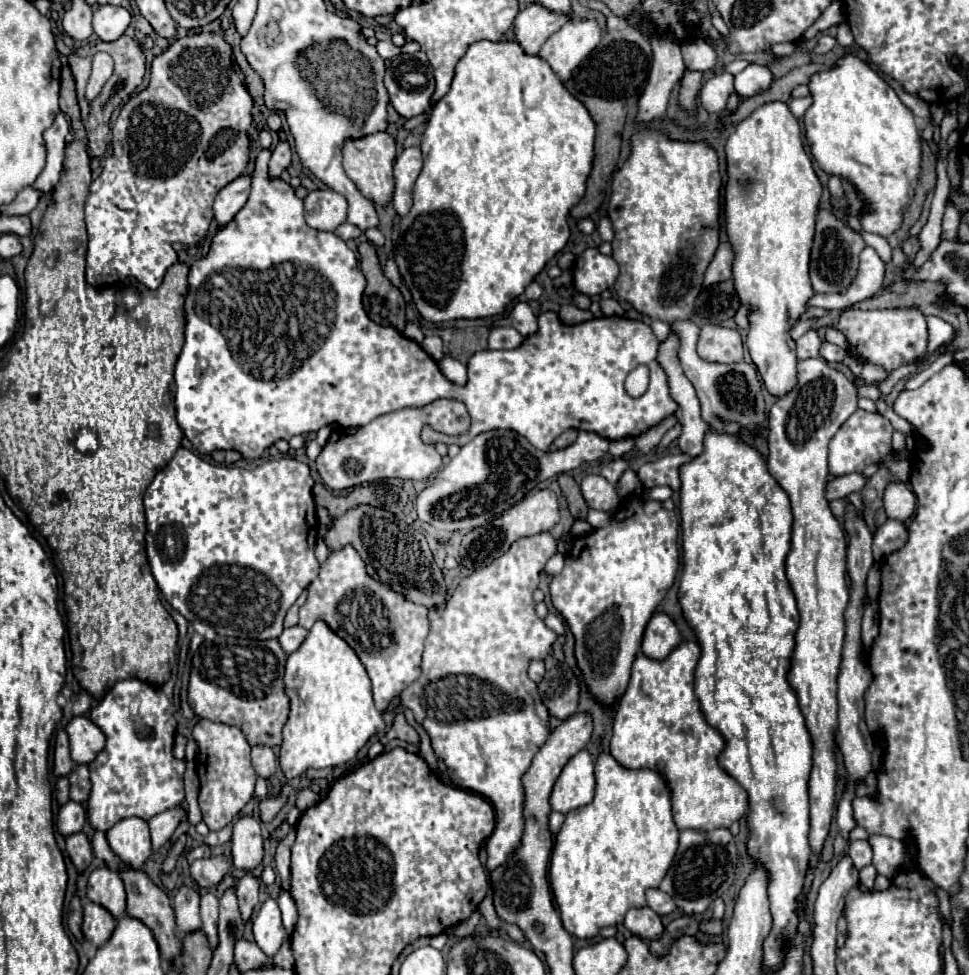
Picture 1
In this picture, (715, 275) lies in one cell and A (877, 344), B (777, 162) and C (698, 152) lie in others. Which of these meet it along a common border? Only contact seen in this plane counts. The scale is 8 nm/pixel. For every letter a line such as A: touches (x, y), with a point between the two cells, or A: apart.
A: apart
B: touches (732, 259)
C: touches (707, 266)

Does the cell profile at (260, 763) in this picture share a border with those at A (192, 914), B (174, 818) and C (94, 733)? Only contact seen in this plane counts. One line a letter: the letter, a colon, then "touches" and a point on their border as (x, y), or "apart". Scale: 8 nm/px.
A: apart
B: apart
C: apart

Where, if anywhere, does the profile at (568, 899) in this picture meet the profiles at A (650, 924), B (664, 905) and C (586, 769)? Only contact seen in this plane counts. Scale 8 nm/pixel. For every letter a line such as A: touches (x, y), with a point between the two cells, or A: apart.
A: touches (629, 909)
B: touches (646, 891)
C: touches (594, 791)

